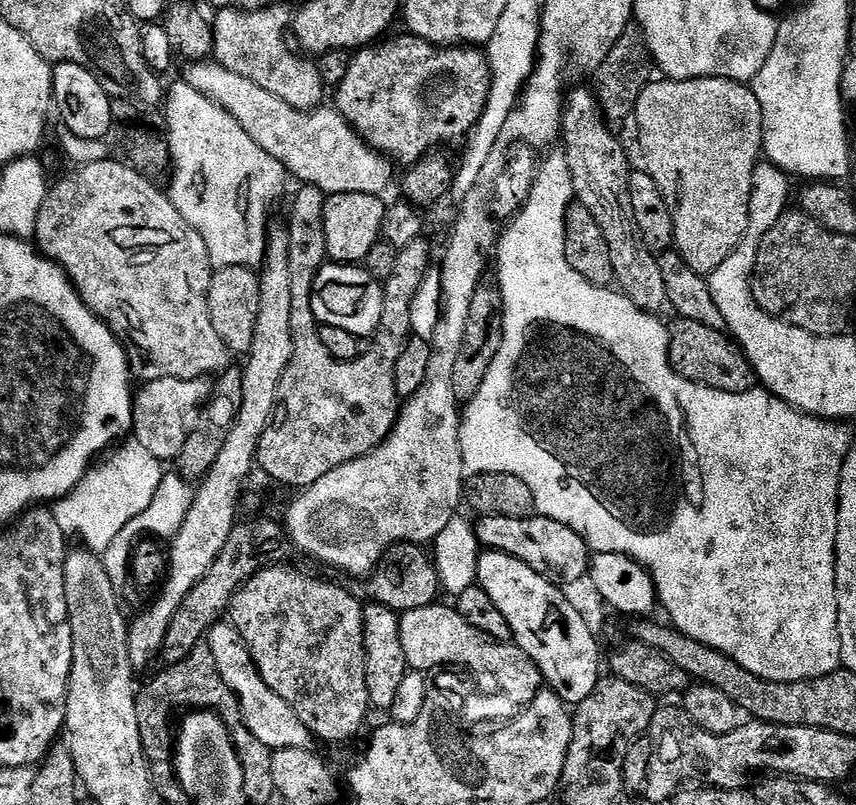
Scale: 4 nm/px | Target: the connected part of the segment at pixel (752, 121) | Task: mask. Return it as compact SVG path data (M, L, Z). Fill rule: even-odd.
M717 76L693 80L653 79L635 105L634 124L640 131L643 167L658 182L674 222L674 248L690 270L710 274L722 266L741 242L750 222L750 198L754 170L761 163L764 147L762 106L747 83Z

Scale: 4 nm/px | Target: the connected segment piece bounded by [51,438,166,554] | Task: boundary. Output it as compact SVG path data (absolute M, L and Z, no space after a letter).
M128 438L99 462L93 463L78 486L55 501L51 510L65 536L77 536L80 539L77 541L89 552L103 554L110 542L114 542L114 538L118 538L118 534L122 534L122 530L126 530L126 526L154 502L154 493L165 474L165 465L158 457L150 454L137 440Z

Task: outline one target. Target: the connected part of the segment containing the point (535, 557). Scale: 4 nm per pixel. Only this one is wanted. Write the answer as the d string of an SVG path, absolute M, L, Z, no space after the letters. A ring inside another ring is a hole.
M536 514L527 520L522 518L506 518L505 516L480 516L474 524L479 543L485 549L510 554L526 566L530 566L542 578L557 586L576 584L588 575L590 549L588 543L570 526L562 522L547 520L545 516Z

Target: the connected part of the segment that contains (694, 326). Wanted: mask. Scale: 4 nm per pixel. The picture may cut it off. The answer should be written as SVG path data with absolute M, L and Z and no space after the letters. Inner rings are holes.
M679 318L673 321L673 324L667 325L668 361L679 376L695 384L717 388L730 394L748 392L757 387L756 372L735 340L717 328L702 326L702 322L690 322Z

